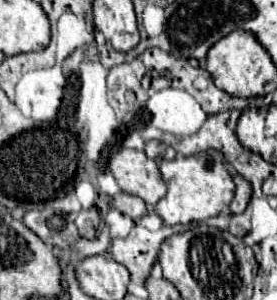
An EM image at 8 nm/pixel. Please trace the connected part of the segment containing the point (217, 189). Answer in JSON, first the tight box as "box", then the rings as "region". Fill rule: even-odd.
{"box":[155,151,235,225],"region":[[[205,151],[193,157],[177,155],[171,161],[163,161],[161,173],[167,185],[167,195],[155,205],[155,211],[163,219],[163,225],[187,225],[191,221],[215,217],[229,207],[235,193],[233,179],[223,165],[221,153],[217,151]]]}

